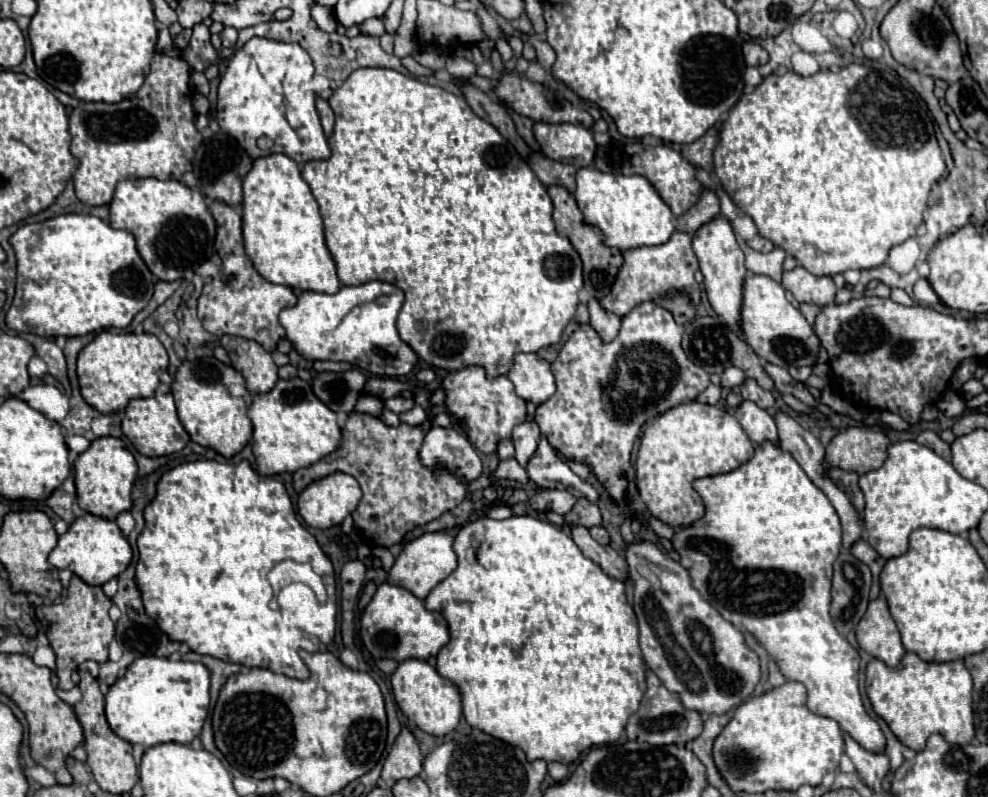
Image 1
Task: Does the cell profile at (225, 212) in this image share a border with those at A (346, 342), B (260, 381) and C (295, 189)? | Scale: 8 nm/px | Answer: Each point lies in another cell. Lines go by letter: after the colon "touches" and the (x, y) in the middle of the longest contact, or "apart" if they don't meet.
A: touches (283, 309)
B: touches (249, 339)
C: touches (252, 261)

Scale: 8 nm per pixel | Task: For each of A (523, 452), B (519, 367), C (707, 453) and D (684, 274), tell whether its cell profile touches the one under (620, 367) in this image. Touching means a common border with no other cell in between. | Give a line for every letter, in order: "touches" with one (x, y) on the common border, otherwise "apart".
A: touches (535, 424)
B: touches (555, 385)
C: touches (663, 412)
D: touches (635, 306)

